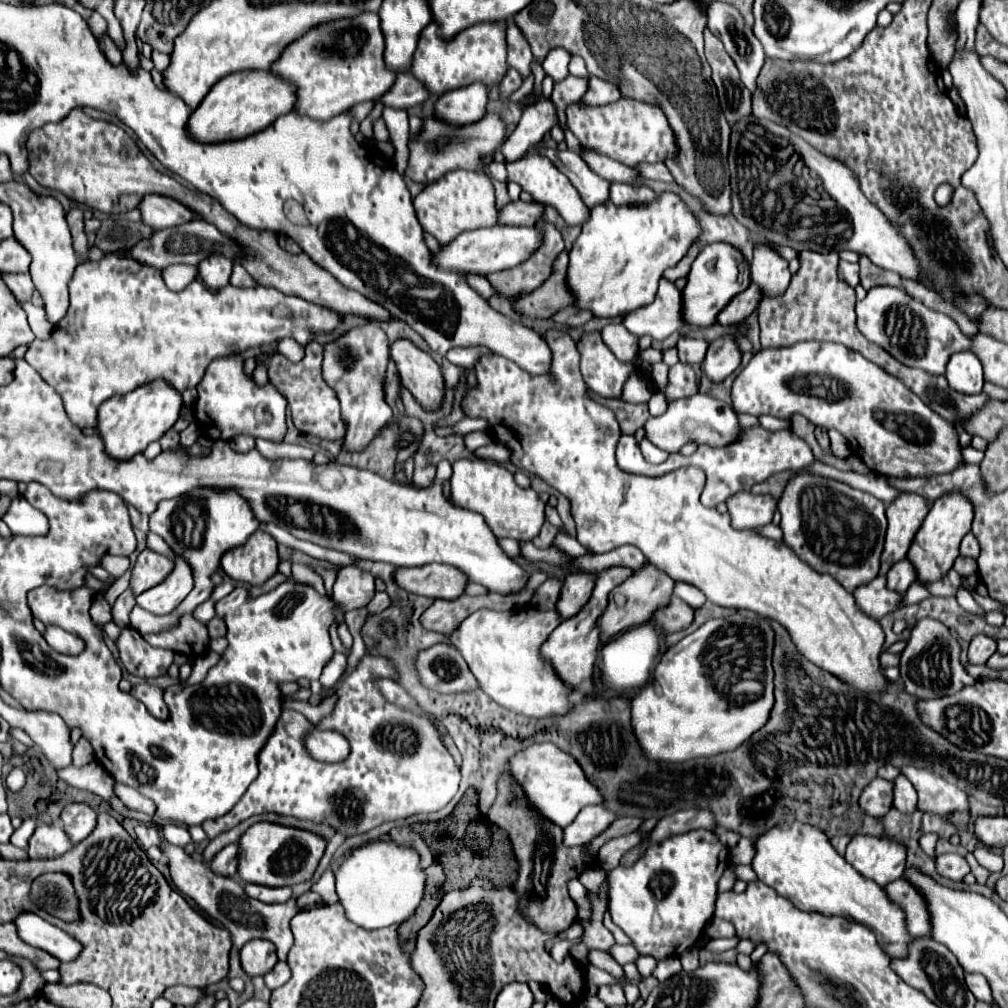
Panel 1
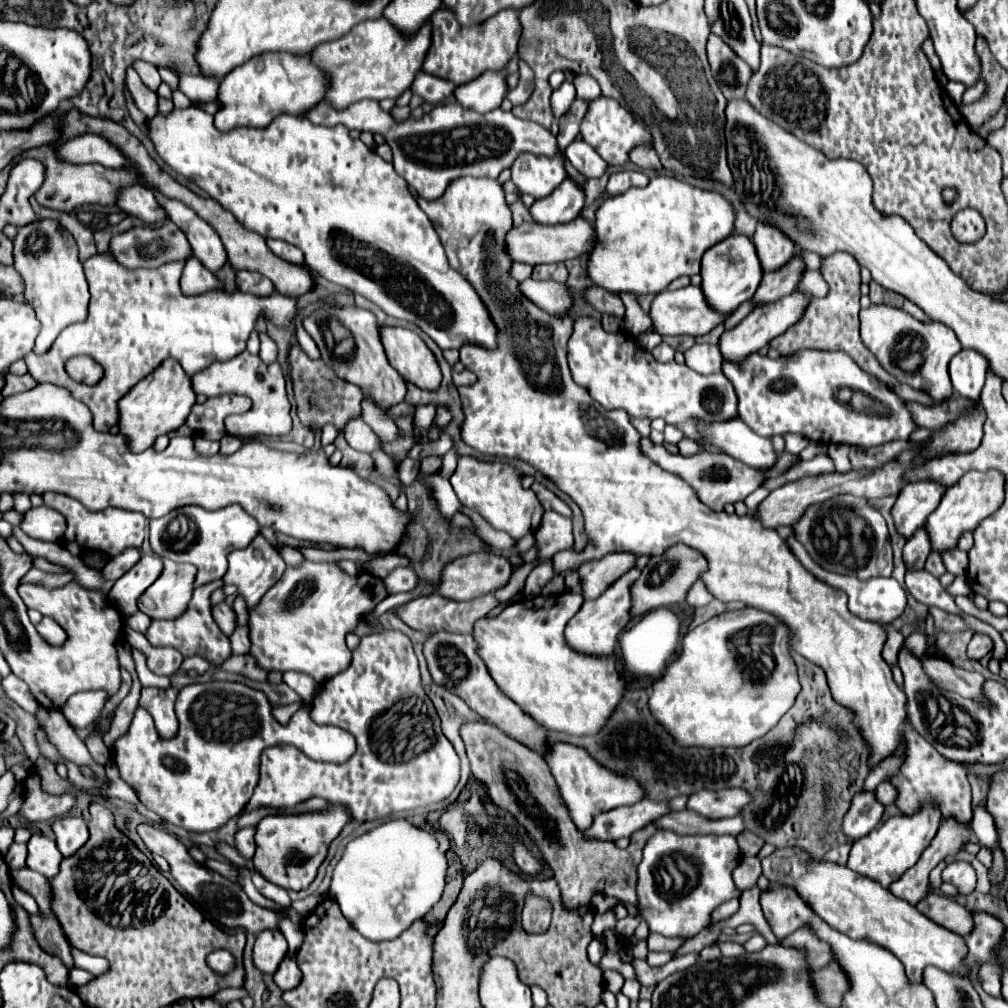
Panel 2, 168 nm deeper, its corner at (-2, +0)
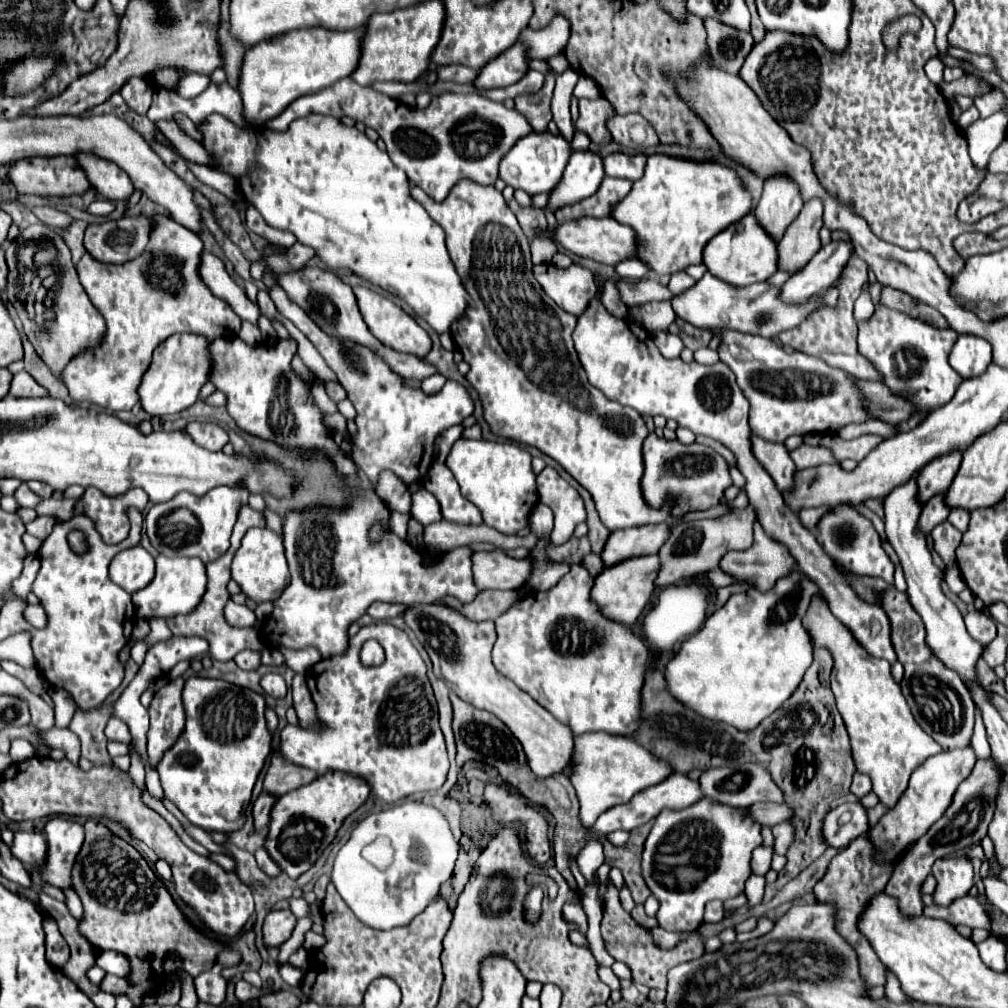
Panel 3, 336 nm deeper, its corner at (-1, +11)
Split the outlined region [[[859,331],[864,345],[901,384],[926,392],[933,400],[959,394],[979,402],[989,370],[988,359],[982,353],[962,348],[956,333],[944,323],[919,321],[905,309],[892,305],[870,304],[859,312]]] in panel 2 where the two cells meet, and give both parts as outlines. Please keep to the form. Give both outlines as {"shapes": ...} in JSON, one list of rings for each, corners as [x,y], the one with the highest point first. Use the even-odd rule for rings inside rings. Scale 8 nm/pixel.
{"shapes":[[[[870,304],[859,312],[862,342],[874,354],[880,365],[901,384],[926,392],[933,400],[954,397],[949,377],[950,360],[962,351],[958,336],[944,323],[919,321],[905,309],[892,305]]],[[[963,348],[949,364],[949,377],[954,394],[978,403],[988,370],[988,359],[982,353]]]]}

